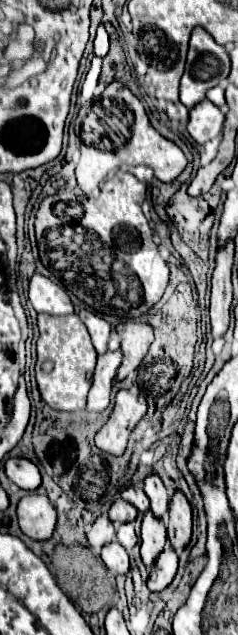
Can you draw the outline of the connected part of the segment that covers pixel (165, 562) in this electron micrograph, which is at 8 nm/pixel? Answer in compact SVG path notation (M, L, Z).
M168 543L166 549L158 555L158 561L154 563L150 577L148 577L148 589L150 591L162 591L168 587L168 583L174 579L178 569L178 555L174 553L174 547Z

